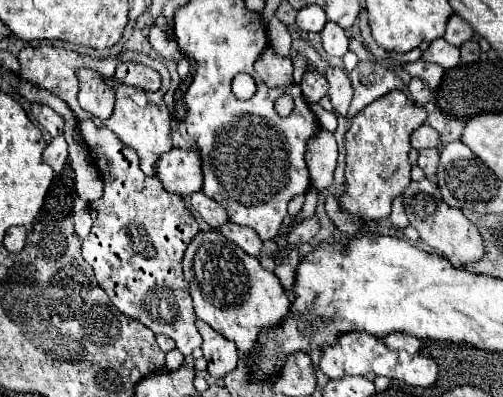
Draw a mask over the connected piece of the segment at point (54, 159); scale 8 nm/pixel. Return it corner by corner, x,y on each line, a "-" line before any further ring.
56,137
52,139
52,143
44,149
44,161
56,171
60,173
66,165
66,159
68,159
68,143
64,137

